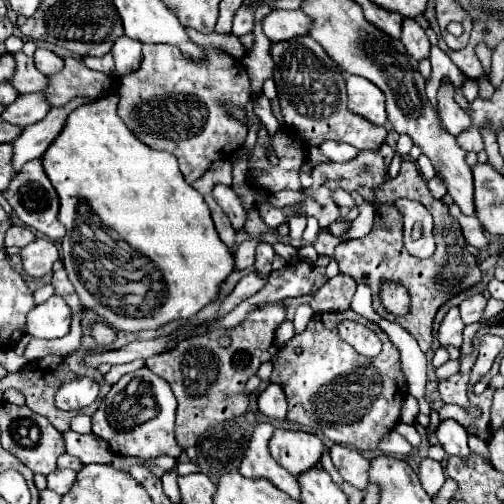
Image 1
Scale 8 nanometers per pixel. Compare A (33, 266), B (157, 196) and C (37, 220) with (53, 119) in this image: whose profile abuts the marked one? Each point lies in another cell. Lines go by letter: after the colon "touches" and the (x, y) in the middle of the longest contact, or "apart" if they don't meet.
A: apart
B: touches (62, 126)
C: touches (26, 162)

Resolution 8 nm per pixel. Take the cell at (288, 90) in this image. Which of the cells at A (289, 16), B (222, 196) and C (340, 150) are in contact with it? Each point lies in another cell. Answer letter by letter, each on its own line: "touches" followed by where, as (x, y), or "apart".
A: touches (289, 39)
B: apart
C: touches (340, 141)

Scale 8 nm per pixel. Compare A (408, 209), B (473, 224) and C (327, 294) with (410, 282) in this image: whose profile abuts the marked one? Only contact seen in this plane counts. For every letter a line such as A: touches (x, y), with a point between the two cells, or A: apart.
A: touches (404, 230)
B: touches (459, 225)
C: touches (350, 275)

